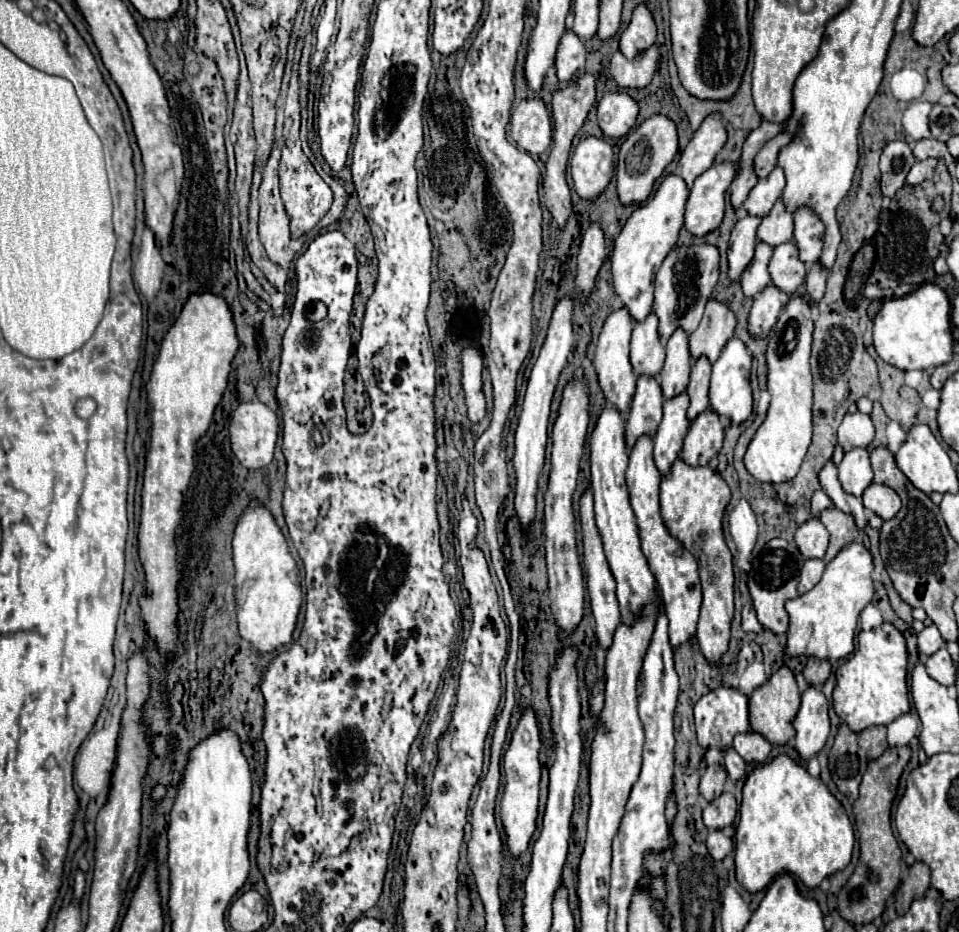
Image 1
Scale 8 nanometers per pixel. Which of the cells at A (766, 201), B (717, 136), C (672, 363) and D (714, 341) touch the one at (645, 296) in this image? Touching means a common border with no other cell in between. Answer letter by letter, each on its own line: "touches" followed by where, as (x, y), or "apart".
A: apart
B: touches (683, 181)
C: apart
D: apart

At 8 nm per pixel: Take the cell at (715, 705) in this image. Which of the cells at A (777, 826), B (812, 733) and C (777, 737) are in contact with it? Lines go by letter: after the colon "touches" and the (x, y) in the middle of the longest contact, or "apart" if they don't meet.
A: apart
B: apart
C: touches (748, 714)

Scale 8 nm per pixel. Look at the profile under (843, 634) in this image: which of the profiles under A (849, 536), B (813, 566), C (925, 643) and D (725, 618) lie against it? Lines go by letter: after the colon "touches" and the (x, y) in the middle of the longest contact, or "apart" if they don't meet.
A: touches (842, 549)
B: touches (816, 583)
C: apart
D: apart

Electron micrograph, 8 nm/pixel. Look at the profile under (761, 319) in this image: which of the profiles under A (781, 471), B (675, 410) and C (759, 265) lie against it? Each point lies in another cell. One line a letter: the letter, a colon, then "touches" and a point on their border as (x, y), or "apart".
A: touches (777, 318)
B: apart
C: touches (761, 290)

